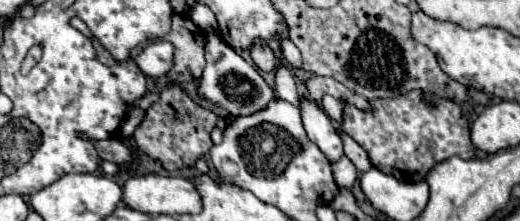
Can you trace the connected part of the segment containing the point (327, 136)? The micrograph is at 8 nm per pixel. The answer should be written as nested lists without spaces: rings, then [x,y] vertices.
[[[300,98],[300,114],[302,114],[302,124],[304,124],[308,138],[326,154],[330,162],[340,160],[344,154],[342,138],[336,130],[336,124],[320,108],[320,104],[314,104],[314,100]]]

